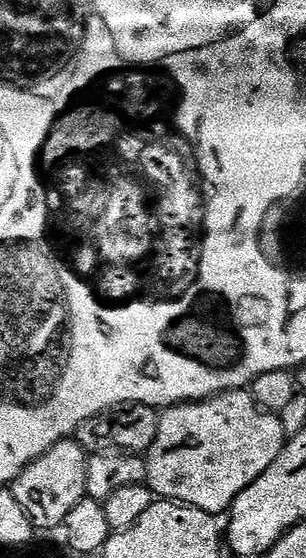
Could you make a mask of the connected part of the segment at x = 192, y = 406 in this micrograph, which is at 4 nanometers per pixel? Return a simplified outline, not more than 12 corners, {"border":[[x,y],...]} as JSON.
{"border":[[251,390],[177,403],[148,452],[153,496],[219,516],[278,457]]}

